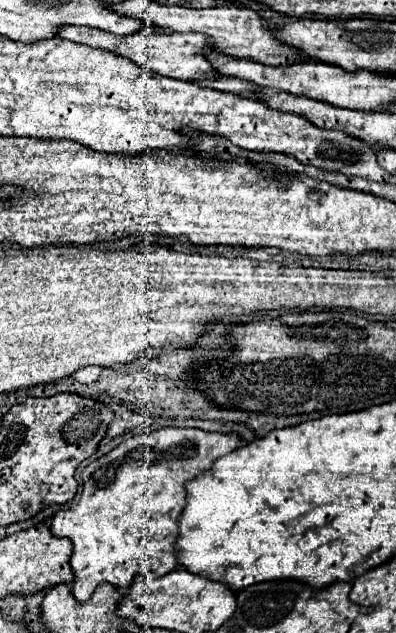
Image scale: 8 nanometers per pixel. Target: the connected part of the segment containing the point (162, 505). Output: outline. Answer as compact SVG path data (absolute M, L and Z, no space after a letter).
M166 427L166 429L158 429L158 431L152 433L152 435L132 437L132 439L128 439L128 441L120 443L120 445L118 445L114 451L110 451L108 455L104 455L104 457L92 461L92 463L82 471L82 497L80 497L78 505L76 505L74 509L62 509L62 511L58 511L58 513L52 517L52 523L50 523L50 531L52 531L54 535L58 535L58 537L68 537L68 539L72 541L72 557L70 557L70 567L72 567L72 573L74 573L72 595L74 595L80 603L84 603L84 601L90 599L90 595L92 595L92 591L96 589L98 583L104 583L104 581L106 581L106 583L110 583L110 585L114 585L114 587L118 587L118 589L126 589L126 587L132 583L132 579L134 579L136 573L138 574L135 577L145 574L141 573L141 571L152 571L156 578L166 575L166 573L170 573L170 571L174 571L174 569L176 569L176 555L174 555L172 543L174 543L174 539L176 539L176 535L178 535L178 529L176 529L176 527L178 527L178 515L180 515L182 509L184 509L184 497L186 497L184 483L190 481L192 477L204 473L206 469L210 469L216 459L224 457L226 453L232 453L232 451L238 447L238 443L240 443L240 437L234 435L234 433L206 433L206 431L200 431L200 429L174 429L174 427Z

